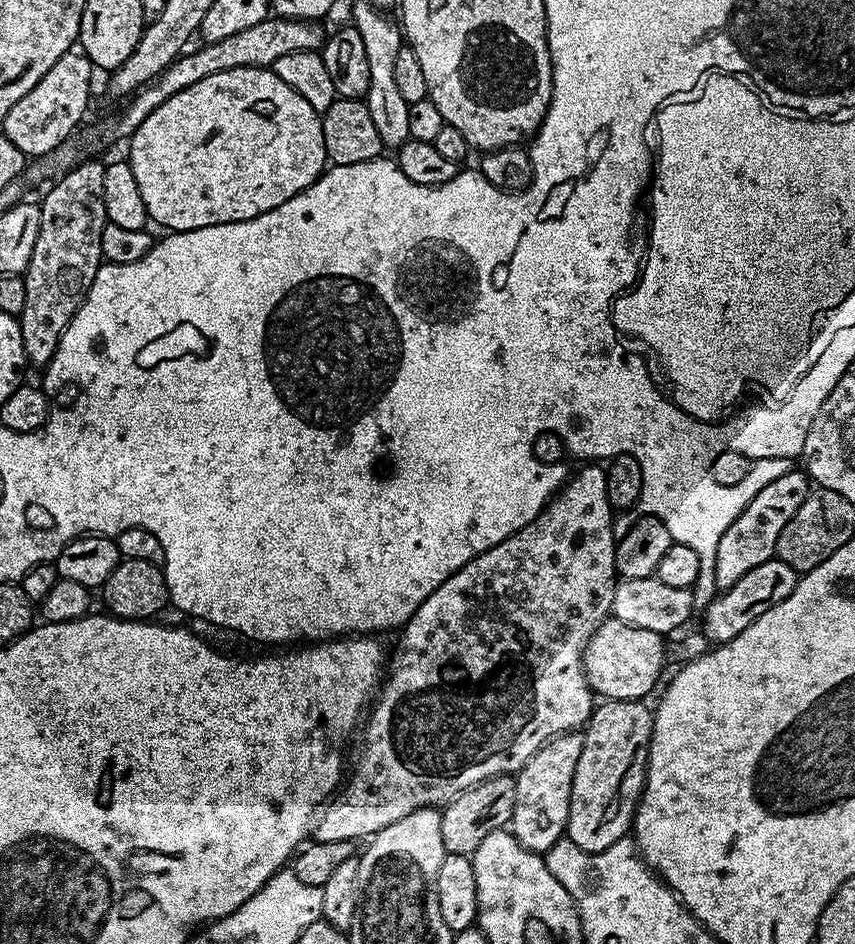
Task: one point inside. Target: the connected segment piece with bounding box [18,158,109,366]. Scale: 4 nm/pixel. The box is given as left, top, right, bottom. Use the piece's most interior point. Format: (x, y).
(68, 253)

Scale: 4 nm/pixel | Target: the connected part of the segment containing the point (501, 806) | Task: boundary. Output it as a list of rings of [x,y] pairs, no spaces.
[[[515,775],[491,776],[449,800],[440,812],[445,853],[471,856],[478,846],[482,846],[482,838],[486,838],[486,834],[501,831],[511,821],[515,801]]]

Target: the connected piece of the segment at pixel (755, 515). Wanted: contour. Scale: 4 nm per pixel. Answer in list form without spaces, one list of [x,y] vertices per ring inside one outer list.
[[[803,471],[784,472],[764,484],[752,496],[748,505],[740,508],[738,518],[726,526],[726,534],[718,541],[715,557],[715,577],[720,590],[734,586],[738,578],[742,578],[754,566],[762,566],[762,562],[773,559],[778,546],[778,534],[782,534],[782,526],[794,518],[798,506],[806,502],[810,491],[810,480]]]

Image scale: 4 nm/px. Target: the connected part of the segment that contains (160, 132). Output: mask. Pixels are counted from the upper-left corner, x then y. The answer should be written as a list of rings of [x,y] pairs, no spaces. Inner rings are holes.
[[[239,68],[238,70],[222,70],[218,74],[210,74],[210,78],[202,78],[202,82],[194,82],[186,90],[171,96],[158,110],[154,110],[148,115],[146,120],[138,126],[136,133],[127,141],[128,155],[126,161],[132,167],[134,181],[138,184],[138,190],[141,191],[142,202],[145,203],[145,209],[148,212],[149,221],[158,223],[164,227],[164,230],[174,232],[185,232],[186,230],[198,230],[206,226],[215,224],[229,224],[230,222],[242,222],[254,218],[258,214],[266,214],[282,202],[294,198],[300,192],[305,192],[315,180],[325,171],[329,163],[326,154],[326,146],[322,138],[322,116],[302,98],[282,78],[275,76],[267,68]]]

